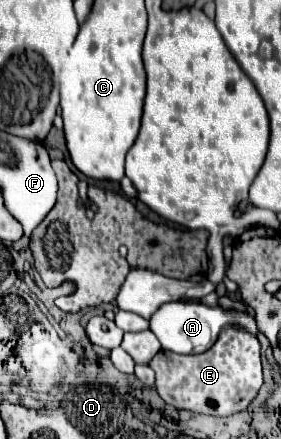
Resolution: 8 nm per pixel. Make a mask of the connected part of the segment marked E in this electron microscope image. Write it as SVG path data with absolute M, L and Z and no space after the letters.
M227 327L217 343L201 355L177 355L171 351L159 351L149 365L135 365L135 375L145 385L153 385L161 399L175 409L187 409L205 415L233 415L247 409L263 385L259 341L237 327Z

